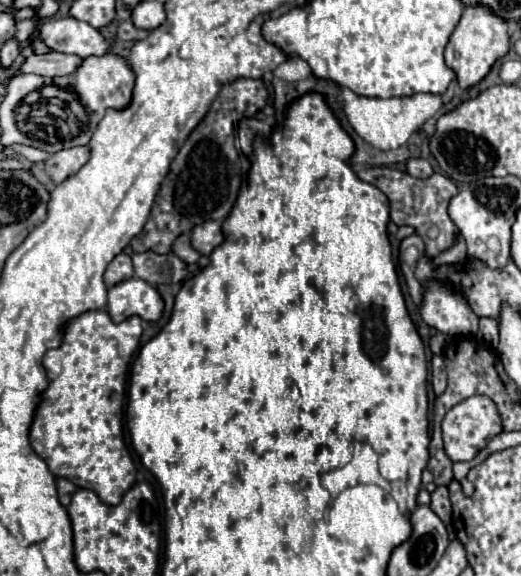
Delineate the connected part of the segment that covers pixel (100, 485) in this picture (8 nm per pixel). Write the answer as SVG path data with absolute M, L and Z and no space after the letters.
M88 311L72 319L64 327L64 339L58 349L50 349L44 355L44 369L48 373L48 389L42 395L38 405L32 429L30 443L32 449L46 461L48 469L56 477L70 479L76 487L92 489L106 505L118 505L122 495L134 485L136 469L132 465L130 453L124 443L124 429L120 415L124 409L126 397L126 371L134 351L140 345L142 337L142 319L130 317L122 323L114 323L108 311Z

